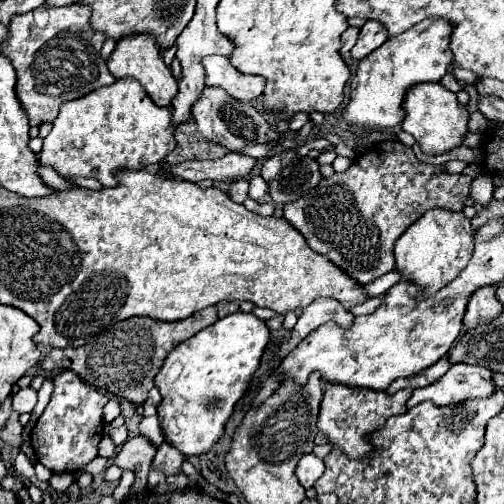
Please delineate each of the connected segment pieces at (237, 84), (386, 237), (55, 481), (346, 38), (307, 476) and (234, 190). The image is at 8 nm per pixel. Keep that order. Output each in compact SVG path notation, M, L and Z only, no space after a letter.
M207 56L203 62L205 74L211 86L225 88L233 98L241 102L251 102L263 94L265 80L261 76L249 76L237 72L227 56Z
M385 140L367 146L349 170L323 178L311 192L287 204L283 216L305 236L315 252L327 256L359 284L369 284L395 268L395 240L427 208L463 210L472 181L465 174L449 174L443 164L431 166L419 162L403 142Z
M53 473L48 482L50 487L60 494L67 492L68 488L74 482L74 479L71 474Z
M349 26L349 28L343 32L343 38L341 38L341 42L343 42L341 54L351 52L351 48L353 48L355 42L357 42L357 34L359 34L359 28L353 28L353 26Z
M305 454L299 460L295 474L297 474L303 488L313 488L313 484L321 478L323 470L325 470L325 464L321 458L317 458L315 454Z
M237 179L231 183L228 194L230 198L239 204L242 204L248 197L249 182L244 179Z

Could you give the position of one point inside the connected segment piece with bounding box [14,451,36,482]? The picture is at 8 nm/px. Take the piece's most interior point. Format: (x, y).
(24, 468)

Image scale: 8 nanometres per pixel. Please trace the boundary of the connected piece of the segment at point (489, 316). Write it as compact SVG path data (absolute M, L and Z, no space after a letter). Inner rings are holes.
M481 288L473 294L473 300L469 300L469 308L463 320L467 330L487 324L503 312L503 304L495 298L495 290L497 288Z

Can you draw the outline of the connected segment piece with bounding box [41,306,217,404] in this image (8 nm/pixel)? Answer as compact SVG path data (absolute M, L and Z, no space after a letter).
M217 306L205 308L201 312L195 312L189 316L189 320L177 320L177 322L161 322L151 320L149 316L135 316L121 320L107 328L99 338L93 342L81 346L81 348L51 348L47 350L41 370L45 374L55 370L73 370L79 374L81 380L89 384L101 386L105 392L127 398L133 404L143 404L147 400L149 390L153 388L153 378L157 374L157 368L163 364L167 352L171 352L179 342L191 338L197 330L203 330L205 326L213 324L217 320Z

